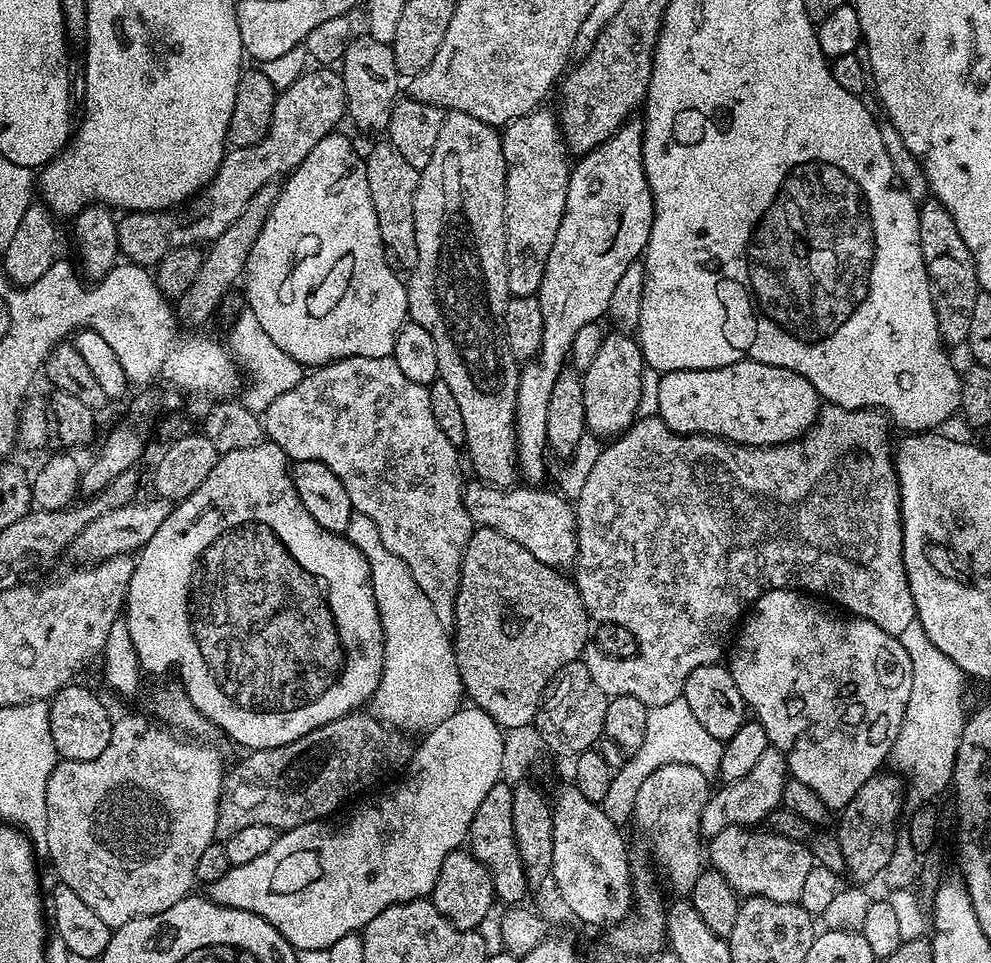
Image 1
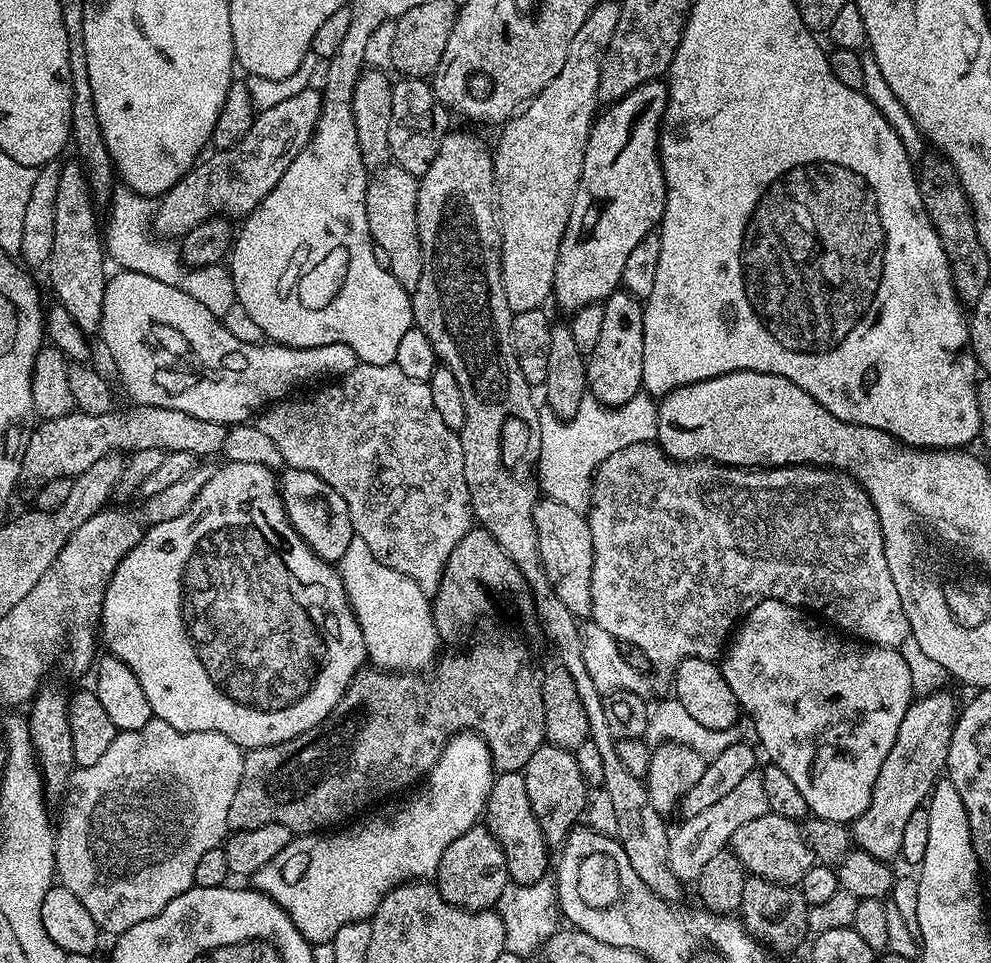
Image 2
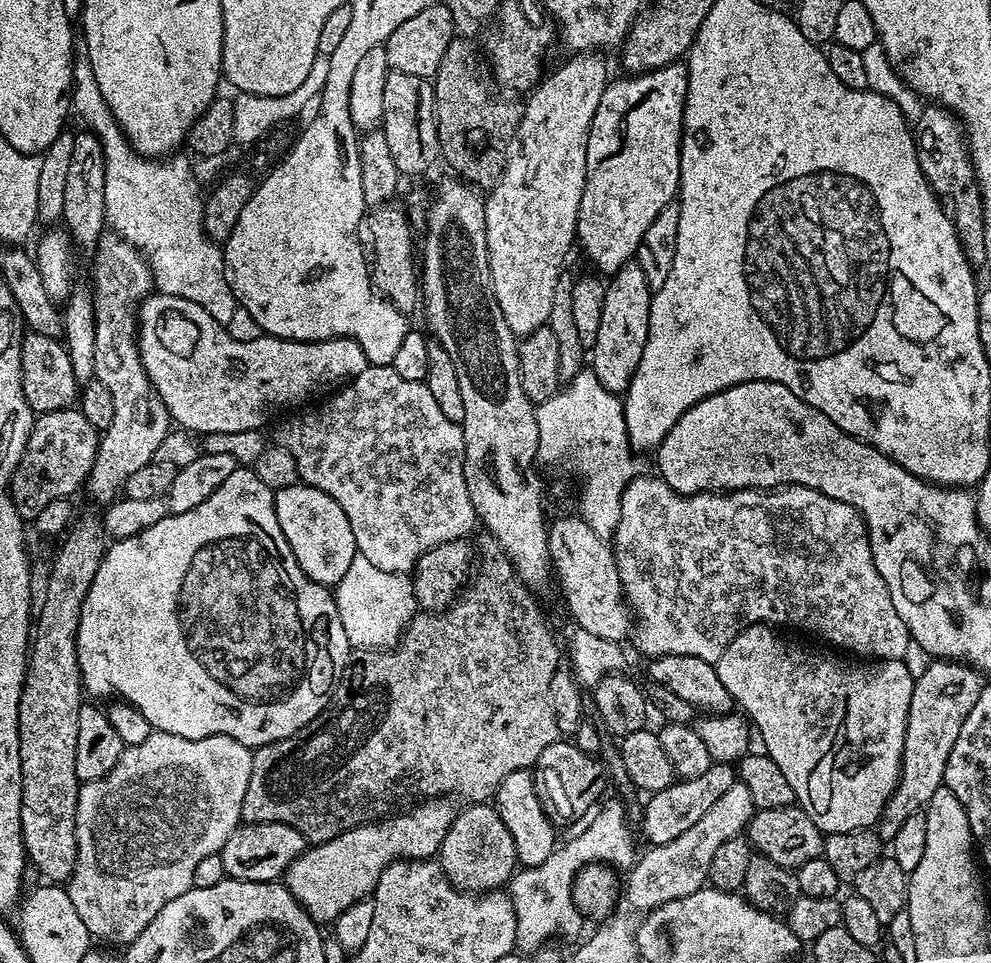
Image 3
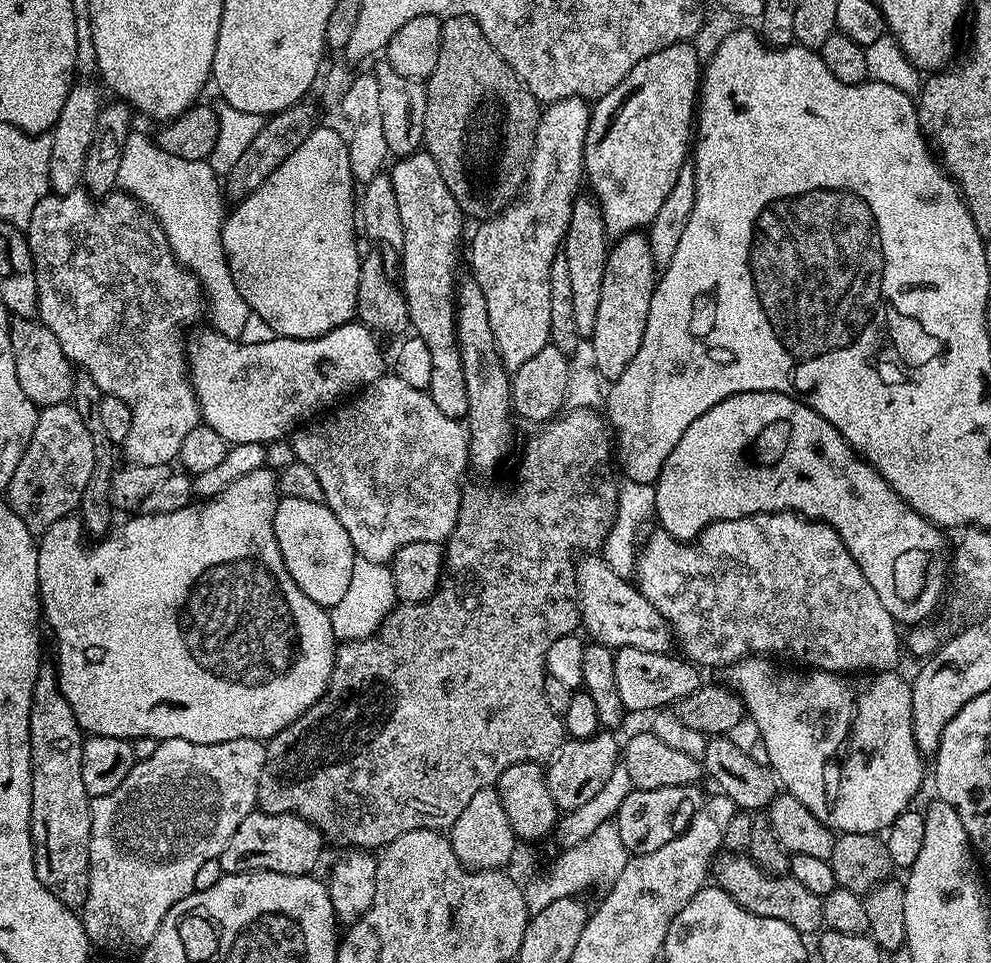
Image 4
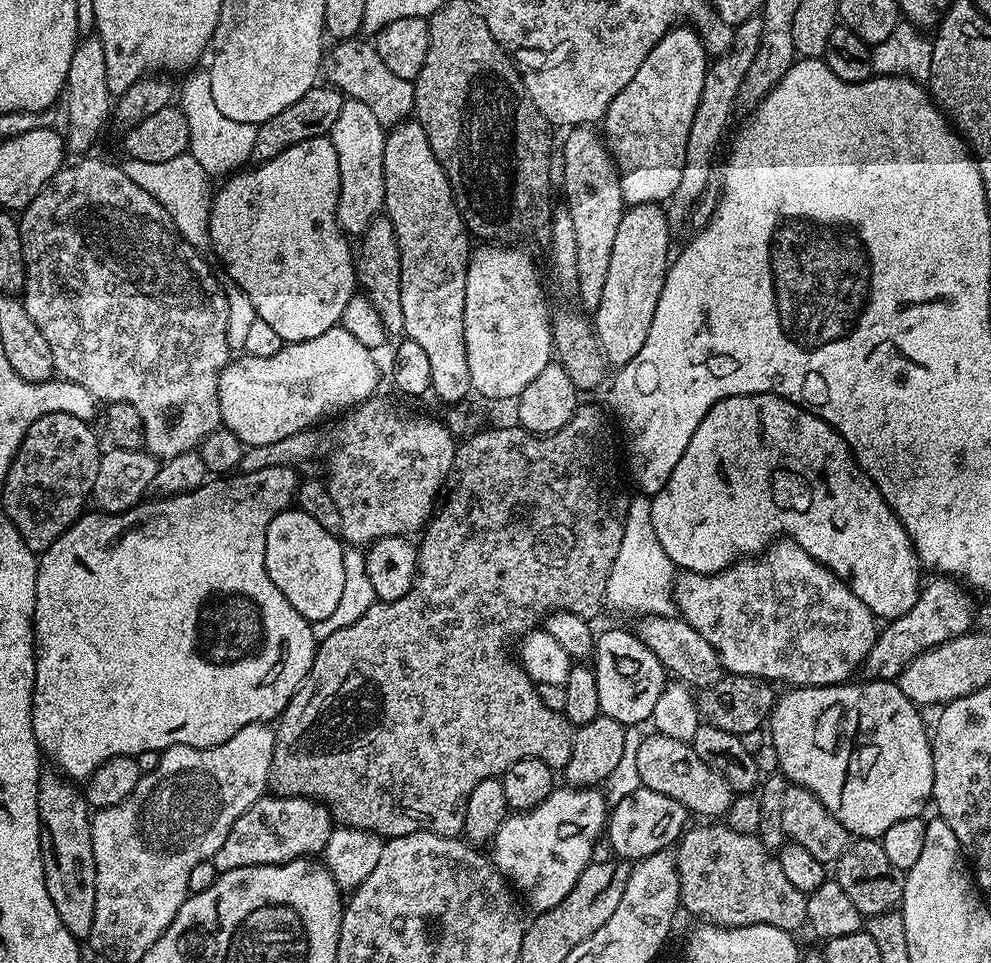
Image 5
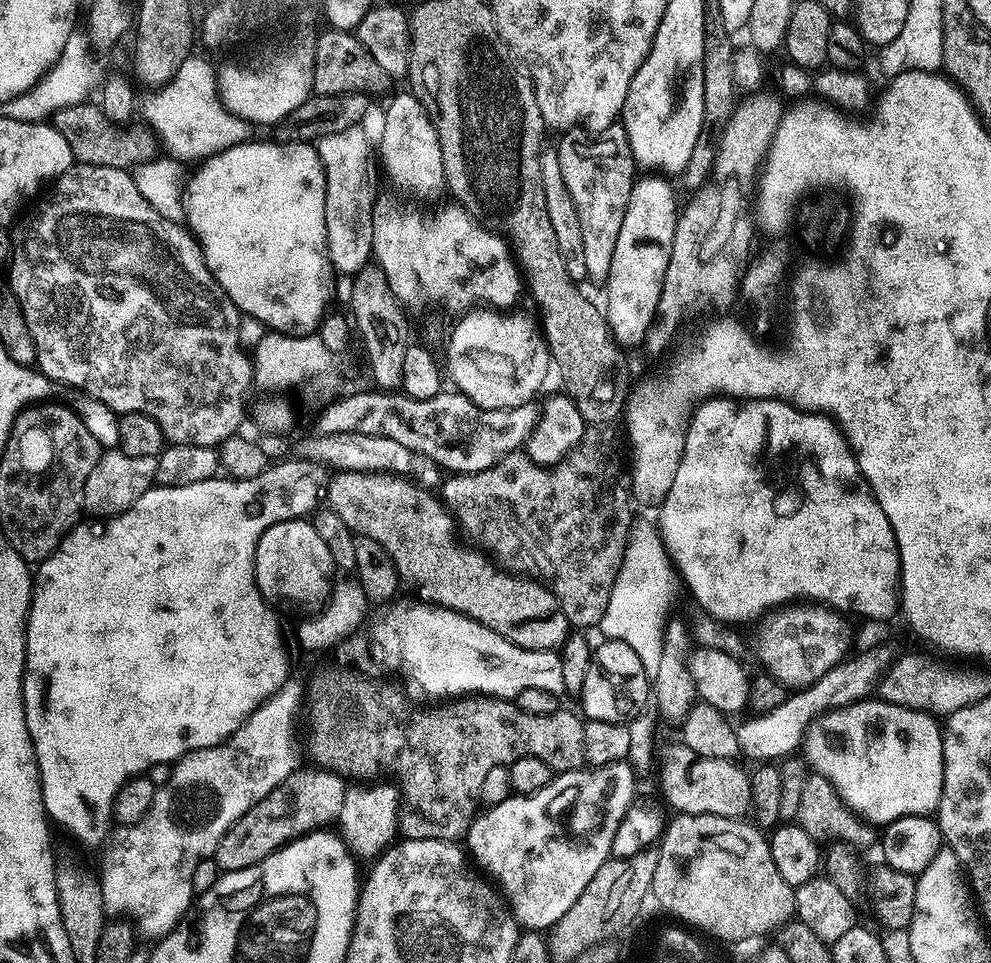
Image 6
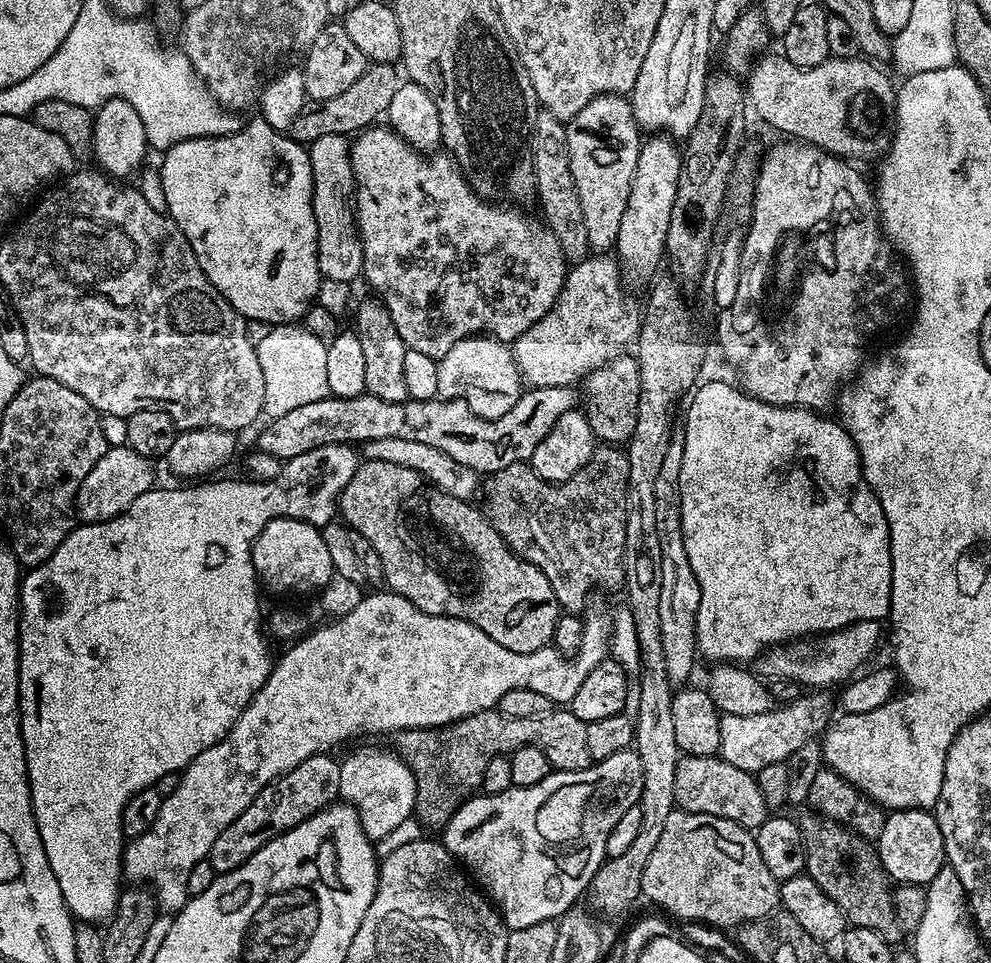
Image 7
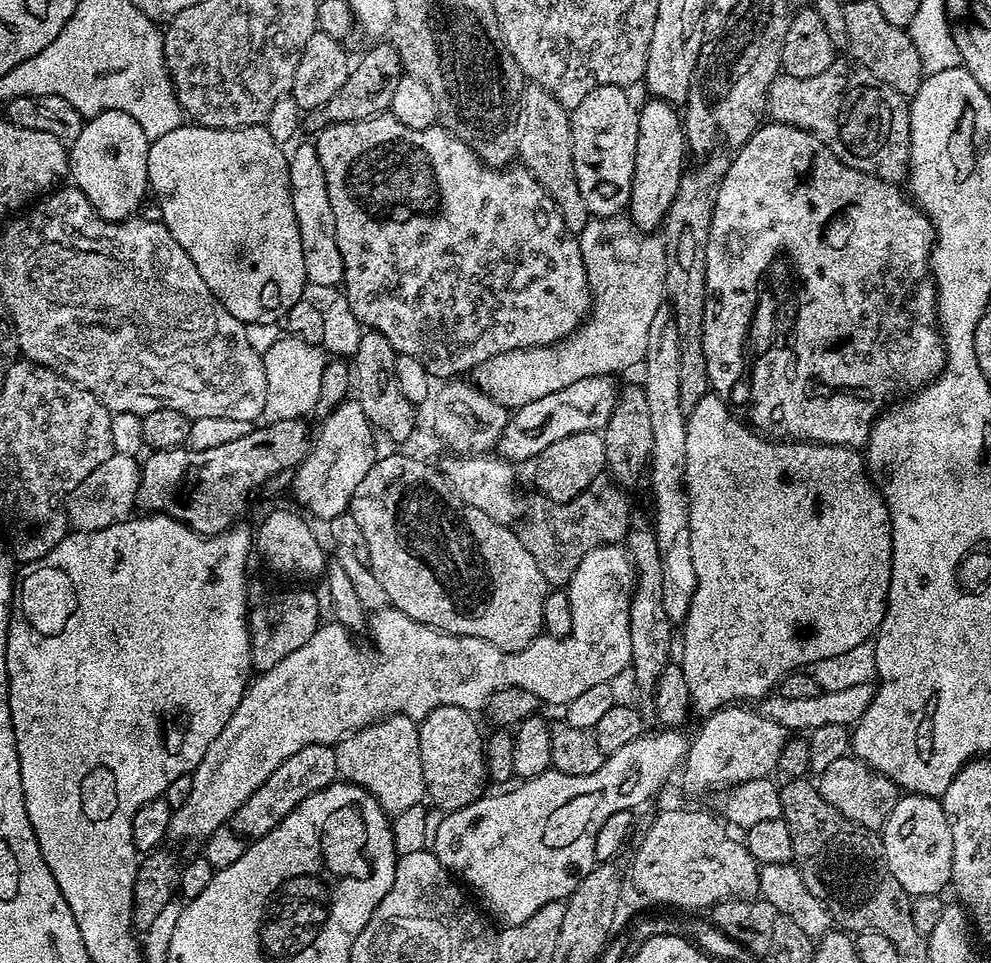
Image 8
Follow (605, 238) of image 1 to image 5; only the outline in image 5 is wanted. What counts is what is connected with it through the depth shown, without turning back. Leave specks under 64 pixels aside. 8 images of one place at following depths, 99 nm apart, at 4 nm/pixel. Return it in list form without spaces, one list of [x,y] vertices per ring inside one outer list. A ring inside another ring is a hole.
[[[673,26],[654,46],[654,50],[646,54],[646,62],[638,66],[638,74],[630,78],[626,90],[622,90],[622,94],[618,94],[614,102],[610,102],[602,121],[602,136],[616,161],[616,167],[620,169],[620,185],[625,205],[660,204],[671,200],[674,190],[678,190],[678,182],[682,178],[686,162],[686,142],[690,138],[690,126],[698,110],[702,82],[708,73],[709,63],[709,53],[695,28]]]

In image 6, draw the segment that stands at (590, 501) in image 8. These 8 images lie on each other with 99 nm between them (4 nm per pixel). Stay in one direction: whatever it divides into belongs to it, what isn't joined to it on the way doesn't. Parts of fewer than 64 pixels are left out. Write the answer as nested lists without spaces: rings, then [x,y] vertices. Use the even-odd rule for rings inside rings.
[[[585,427],[579,442],[569,449],[567,457],[551,466],[532,460],[527,451],[508,450],[488,468],[477,472],[457,472],[449,475],[442,484],[442,503],[455,527],[459,531],[461,528],[473,540],[471,543],[501,569],[523,574],[543,584],[555,594],[561,608],[580,630],[588,630],[591,624],[592,627],[599,625],[602,614],[606,614],[606,602],[610,602],[610,590],[614,590],[628,532],[634,523],[634,500],[625,477],[624,480],[620,477],[620,460],[600,432],[603,431],[599,427]]]

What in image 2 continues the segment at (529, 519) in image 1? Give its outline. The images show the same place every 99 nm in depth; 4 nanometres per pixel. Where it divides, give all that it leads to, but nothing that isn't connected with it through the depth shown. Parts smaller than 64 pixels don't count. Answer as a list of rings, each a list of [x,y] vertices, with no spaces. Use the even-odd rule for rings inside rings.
[[[541,498],[536,501],[532,521],[538,534],[538,550],[544,573],[554,594],[558,594],[562,606],[566,606],[573,616],[587,617],[592,611],[590,584],[594,570],[594,538],[590,538],[587,515],[570,510],[570,506],[562,506],[562,502]]]

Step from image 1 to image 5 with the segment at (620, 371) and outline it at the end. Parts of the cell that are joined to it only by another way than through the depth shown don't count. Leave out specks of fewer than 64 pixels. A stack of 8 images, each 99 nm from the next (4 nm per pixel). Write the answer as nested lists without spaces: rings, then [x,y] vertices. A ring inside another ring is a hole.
[[[633,204],[625,211],[622,222],[618,222],[602,302],[598,302],[594,313],[597,341],[609,365],[630,362],[646,346],[650,322],[654,322],[654,310],[658,310],[658,294],[662,294],[666,282],[672,235],[667,211],[660,204]]]

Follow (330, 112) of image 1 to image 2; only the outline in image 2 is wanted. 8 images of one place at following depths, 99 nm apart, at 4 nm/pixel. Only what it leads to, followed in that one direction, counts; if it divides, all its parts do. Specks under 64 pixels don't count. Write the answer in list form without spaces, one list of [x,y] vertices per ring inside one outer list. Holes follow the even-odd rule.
[[[311,87],[294,94],[294,98],[286,98],[286,102],[278,102],[278,106],[259,109],[250,130],[246,130],[244,137],[234,147],[213,151],[209,160],[201,159],[169,192],[159,197],[152,217],[152,227],[157,237],[183,238],[190,230],[194,230],[194,226],[202,226],[202,222],[206,222],[211,216],[227,214],[232,218],[243,218],[251,214],[260,205],[262,198],[266,198],[266,194],[270,194],[270,190],[278,186],[278,178],[286,174],[290,162],[294,162],[294,158],[302,154],[302,150],[316,133],[323,105],[323,95],[315,87]]]

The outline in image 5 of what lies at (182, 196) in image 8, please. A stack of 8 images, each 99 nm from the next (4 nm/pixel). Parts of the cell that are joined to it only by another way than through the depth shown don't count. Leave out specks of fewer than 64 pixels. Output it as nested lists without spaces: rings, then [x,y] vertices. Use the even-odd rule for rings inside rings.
[[[315,136],[309,140],[298,142],[286,150],[282,150],[273,160],[257,163],[255,166],[245,167],[235,174],[229,175],[223,181],[221,188],[215,189],[212,197],[212,209],[210,210],[210,222],[208,223],[208,238],[211,251],[216,251],[218,259],[224,263],[228,271],[228,280],[236,284],[250,298],[257,317],[267,323],[284,342],[297,344],[303,340],[318,338],[318,334],[326,334],[326,330],[337,327],[342,318],[342,310],[346,310],[346,302],[357,295],[356,265],[354,263],[353,249],[348,249],[350,243],[340,223],[336,221],[336,203],[338,202],[338,190],[340,179],[338,178],[338,154],[334,150],[331,139],[325,136]]]

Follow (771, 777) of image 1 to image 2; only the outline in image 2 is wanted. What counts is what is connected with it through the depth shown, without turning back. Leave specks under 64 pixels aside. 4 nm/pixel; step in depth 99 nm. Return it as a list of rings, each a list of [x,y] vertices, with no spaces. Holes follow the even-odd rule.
[[[754,771],[746,774],[746,778],[742,778],[742,783],[734,786],[734,790],[730,790],[730,794],[725,794],[715,806],[702,810],[702,814],[694,818],[684,820],[681,828],[677,832],[675,829],[669,835],[670,870],[674,870],[674,874],[682,882],[694,882],[698,874],[702,874],[702,866],[706,866],[707,860],[729,847],[734,830],[738,830],[738,826],[746,826],[746,822],[754,818],[762,818],[767,812],[768,803],[766,790],[762,786],[761,773]]]

